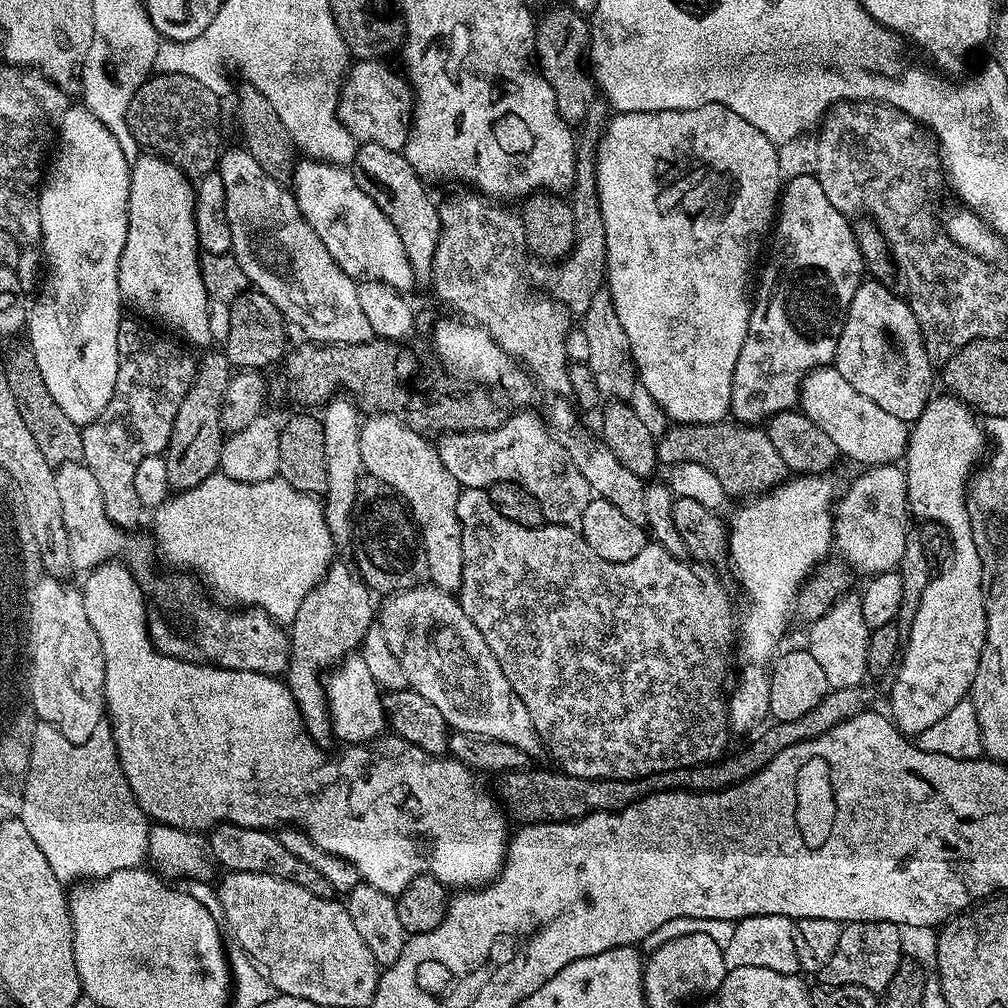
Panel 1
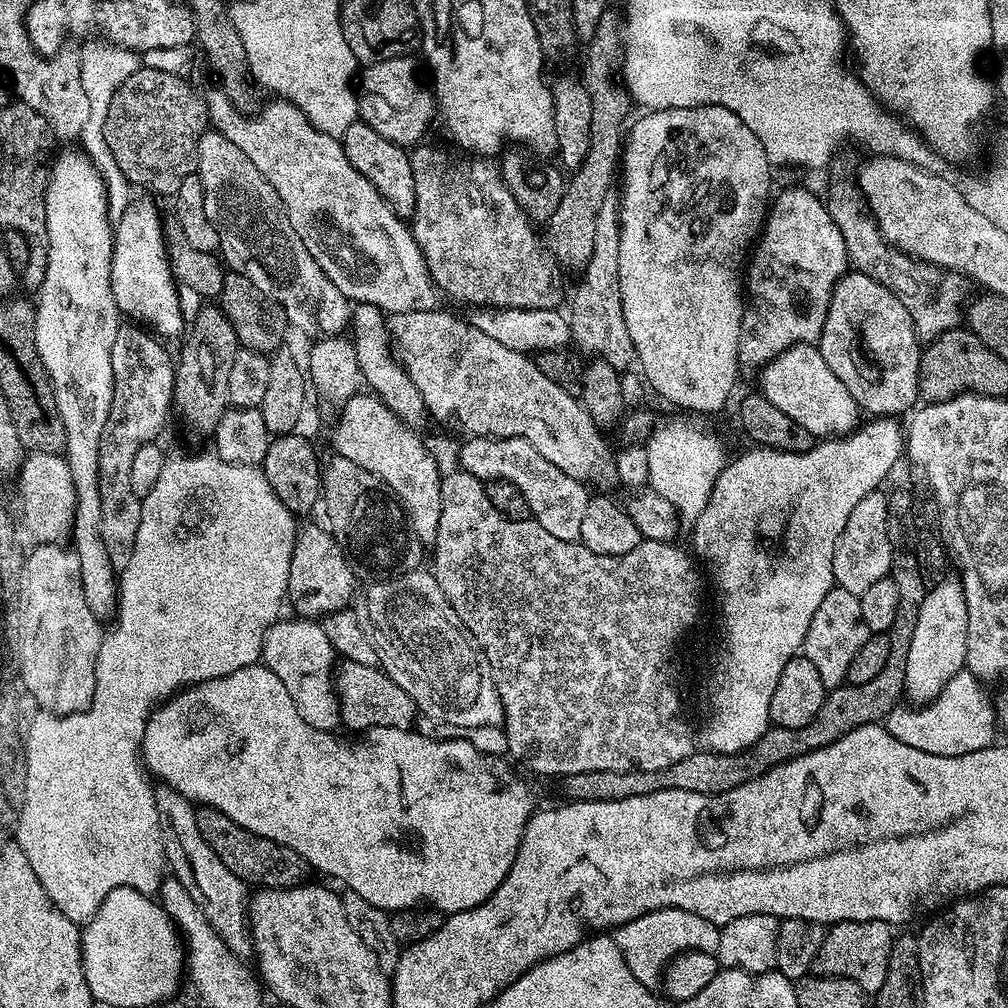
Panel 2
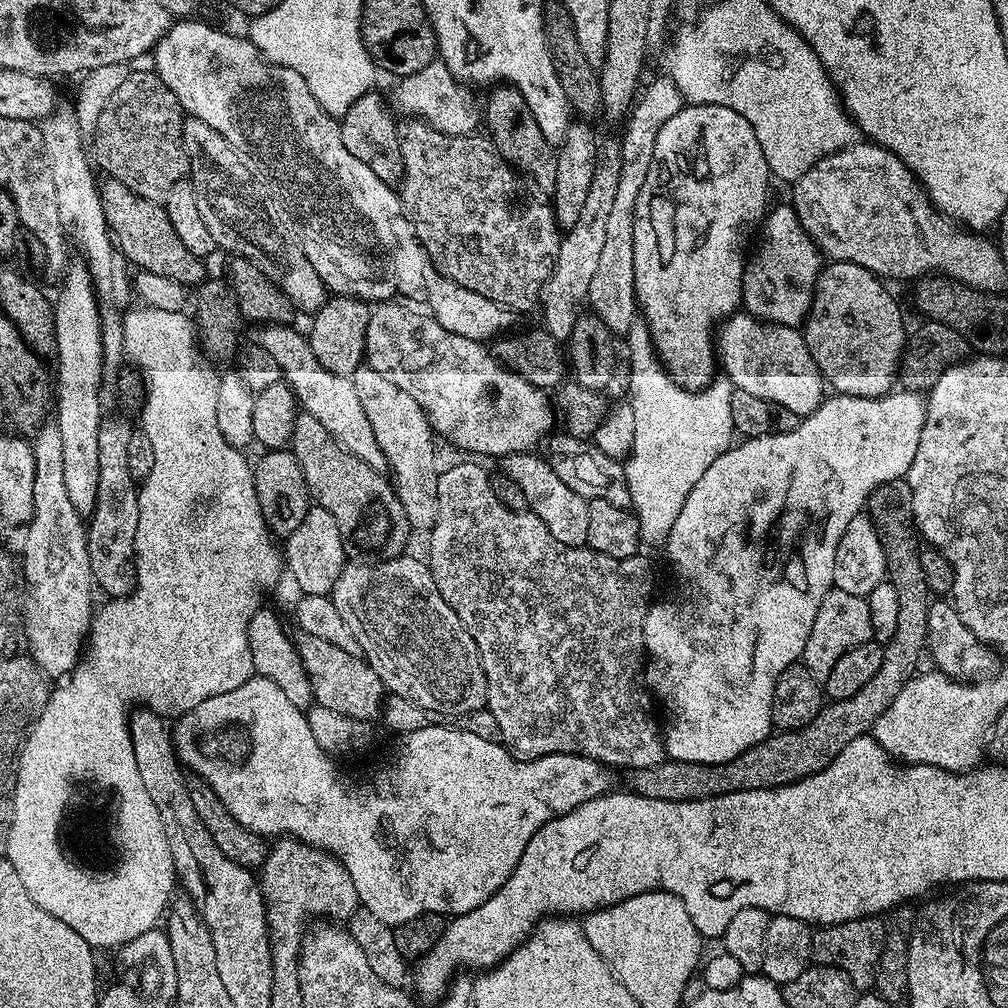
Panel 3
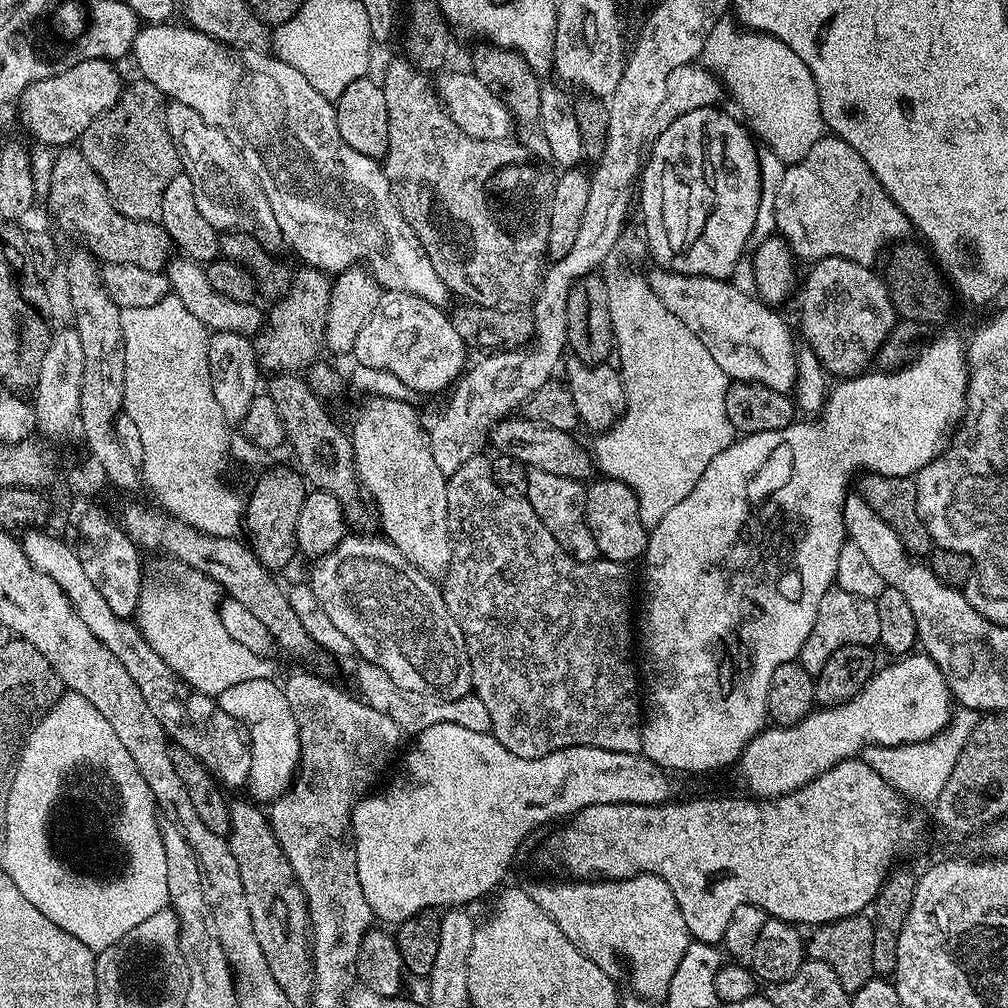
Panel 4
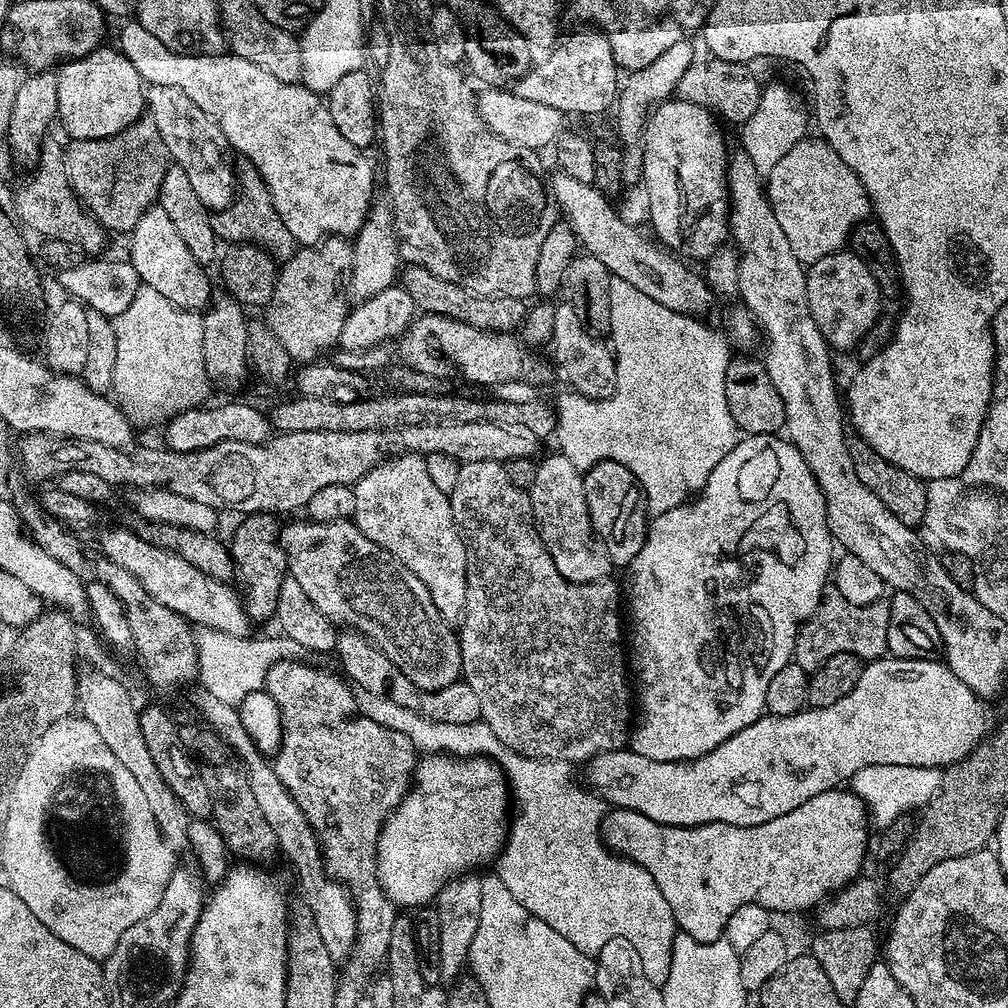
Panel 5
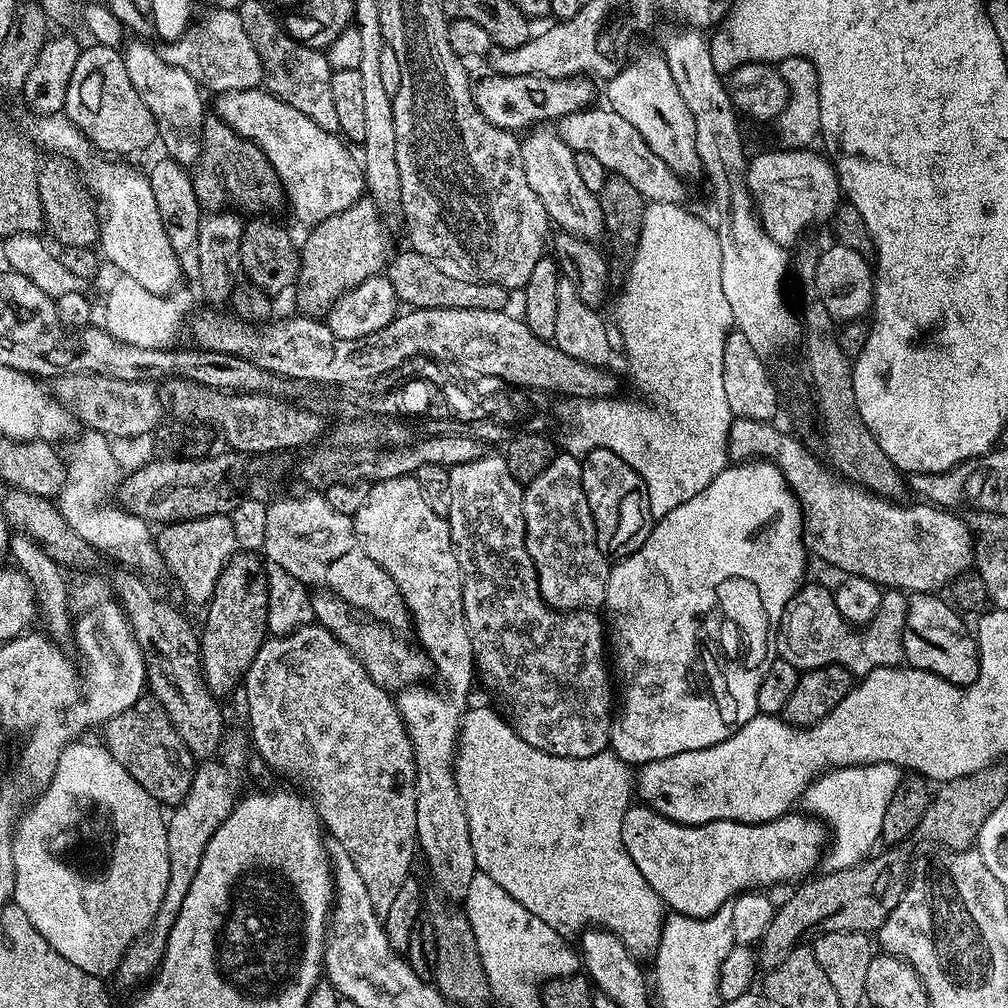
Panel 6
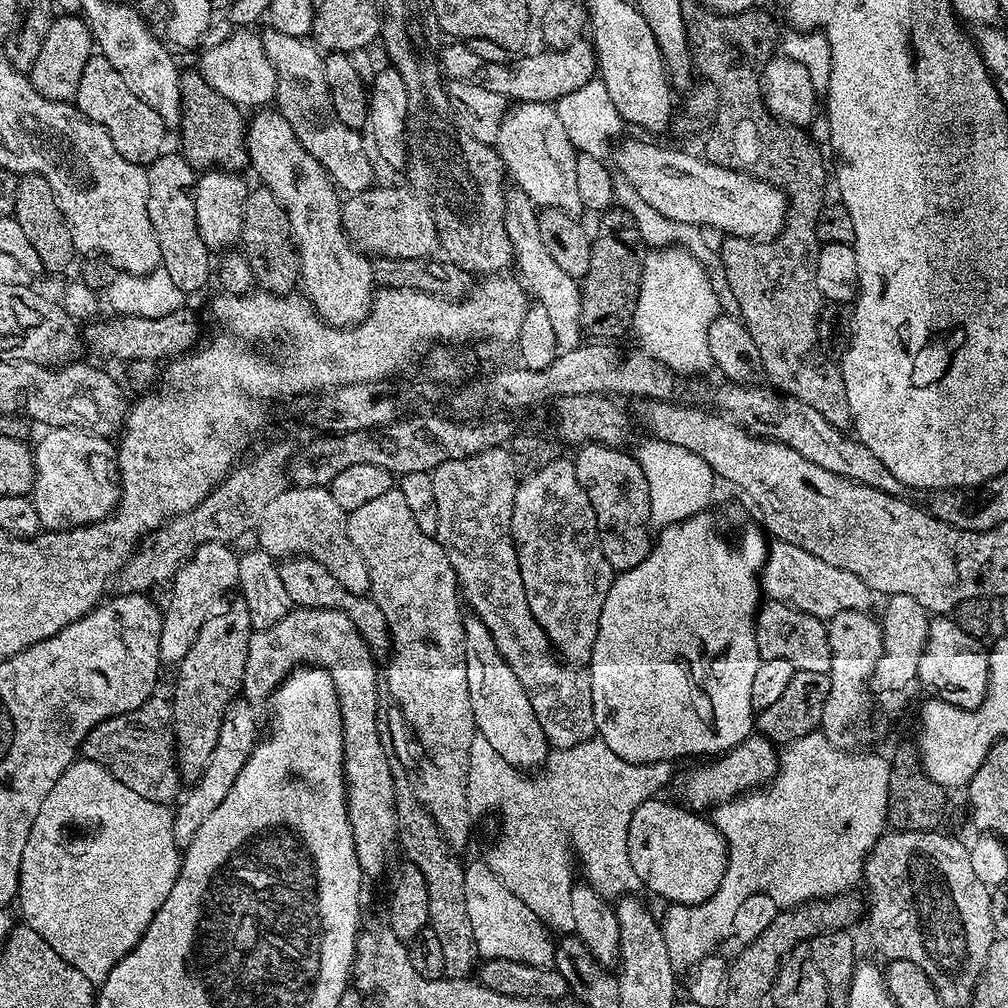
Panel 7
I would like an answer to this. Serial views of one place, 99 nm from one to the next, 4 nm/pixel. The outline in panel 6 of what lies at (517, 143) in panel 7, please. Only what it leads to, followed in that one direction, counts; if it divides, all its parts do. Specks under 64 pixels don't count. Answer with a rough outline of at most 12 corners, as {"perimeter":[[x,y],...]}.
{"perimeter":[[540,126],[520,145],[526,182],[559,231],[604,236],[576,153]]}

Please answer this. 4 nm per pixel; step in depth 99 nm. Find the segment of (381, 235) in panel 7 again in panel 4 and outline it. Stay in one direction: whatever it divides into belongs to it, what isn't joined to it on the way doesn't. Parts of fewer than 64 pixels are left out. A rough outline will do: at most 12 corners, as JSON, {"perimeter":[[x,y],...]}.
{"perimeter":[[295,269],[288,293],[271,305],[284,324],[255,337],[265,373],[303,369],[322,352],[332,280]]}

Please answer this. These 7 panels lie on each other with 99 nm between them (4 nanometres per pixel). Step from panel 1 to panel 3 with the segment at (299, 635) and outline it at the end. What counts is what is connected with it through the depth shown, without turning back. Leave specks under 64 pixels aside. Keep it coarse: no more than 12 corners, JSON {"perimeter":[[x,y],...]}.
{"perimeter":[[309,507],[282,544],[306,596],[327,596],[346,563],[334,514]]}

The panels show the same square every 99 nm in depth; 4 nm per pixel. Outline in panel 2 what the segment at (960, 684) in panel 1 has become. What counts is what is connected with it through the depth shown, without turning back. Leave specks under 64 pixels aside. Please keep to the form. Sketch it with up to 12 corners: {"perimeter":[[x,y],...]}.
{"perimeter":[[959,579],[931,585],[914,626],[904,691],[927,702],[965,671]]}

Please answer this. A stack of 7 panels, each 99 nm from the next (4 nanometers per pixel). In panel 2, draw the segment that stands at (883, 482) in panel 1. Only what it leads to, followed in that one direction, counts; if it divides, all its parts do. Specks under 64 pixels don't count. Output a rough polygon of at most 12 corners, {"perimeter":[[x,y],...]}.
{"perimeter":[[887,493],[854,506],[834,550],[835,587],[861,596],[891,573]]}

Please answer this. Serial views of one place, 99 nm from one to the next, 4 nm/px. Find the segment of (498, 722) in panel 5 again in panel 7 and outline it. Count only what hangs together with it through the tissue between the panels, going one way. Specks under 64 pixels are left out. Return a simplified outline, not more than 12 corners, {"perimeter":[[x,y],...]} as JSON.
{"perimeter":[[507,447],[430,475],[435,539],[553,749],[593,739],[588,673],[526,602]]}

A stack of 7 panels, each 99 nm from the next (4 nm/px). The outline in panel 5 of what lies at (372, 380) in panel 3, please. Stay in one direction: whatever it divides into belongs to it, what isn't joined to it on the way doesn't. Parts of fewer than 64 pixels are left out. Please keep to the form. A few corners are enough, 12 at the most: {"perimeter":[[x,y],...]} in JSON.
{"perimeter":[[426,459],[354,485],[354,523],[409,568],[449,622],[466,546]]}

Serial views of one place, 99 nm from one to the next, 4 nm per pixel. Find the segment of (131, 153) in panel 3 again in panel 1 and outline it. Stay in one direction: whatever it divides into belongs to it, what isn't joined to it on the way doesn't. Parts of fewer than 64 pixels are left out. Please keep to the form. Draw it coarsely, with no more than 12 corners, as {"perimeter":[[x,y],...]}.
{"perimeter":[[153,74],[128,126],[189,178],[217,167],[220,99]]}

